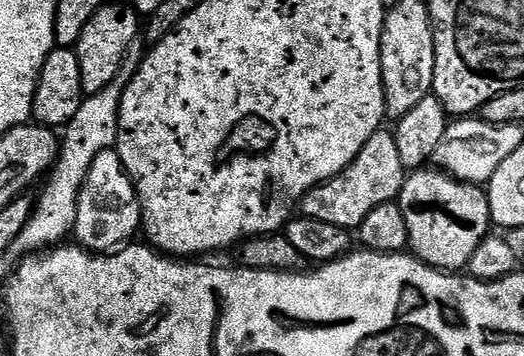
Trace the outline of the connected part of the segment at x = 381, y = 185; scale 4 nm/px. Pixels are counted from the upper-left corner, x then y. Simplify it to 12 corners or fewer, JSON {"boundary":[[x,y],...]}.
{"boundary":[[381,131],[337,177],[300,202],[303,216],[356,231],[399,198],[395,132]]}

